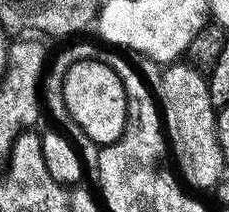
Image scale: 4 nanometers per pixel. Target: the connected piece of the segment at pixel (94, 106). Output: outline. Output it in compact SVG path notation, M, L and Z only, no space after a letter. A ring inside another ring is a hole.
M87 59L84 63L73 64L63 83L63 99L72 121L96 143L96 148L121 141L127 128L127 94L125 85L121 85L121 77L109 69L107 62Z

